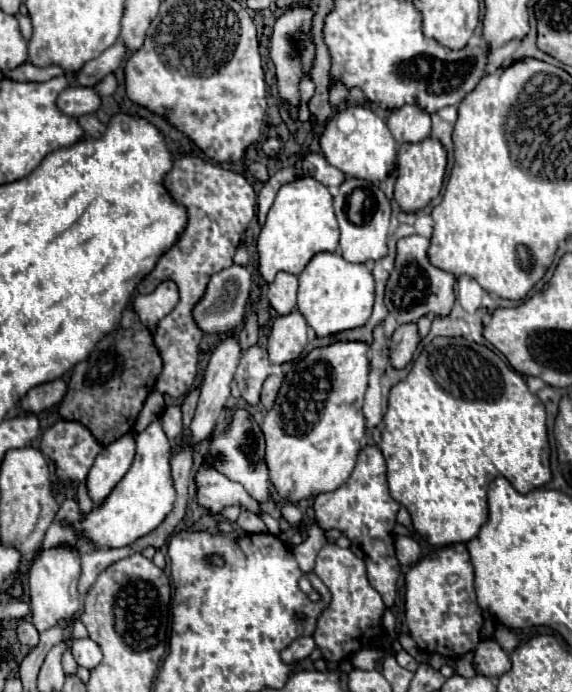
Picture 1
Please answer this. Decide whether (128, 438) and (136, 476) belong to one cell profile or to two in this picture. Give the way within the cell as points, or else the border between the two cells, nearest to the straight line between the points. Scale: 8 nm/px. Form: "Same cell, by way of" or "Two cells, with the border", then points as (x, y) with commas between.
Two cells, with the border (94, 506), (100, 505), (109, 496), (109, 493), (123, 479), (129, 467), (133, 464), (137, 454), (137, 433)

